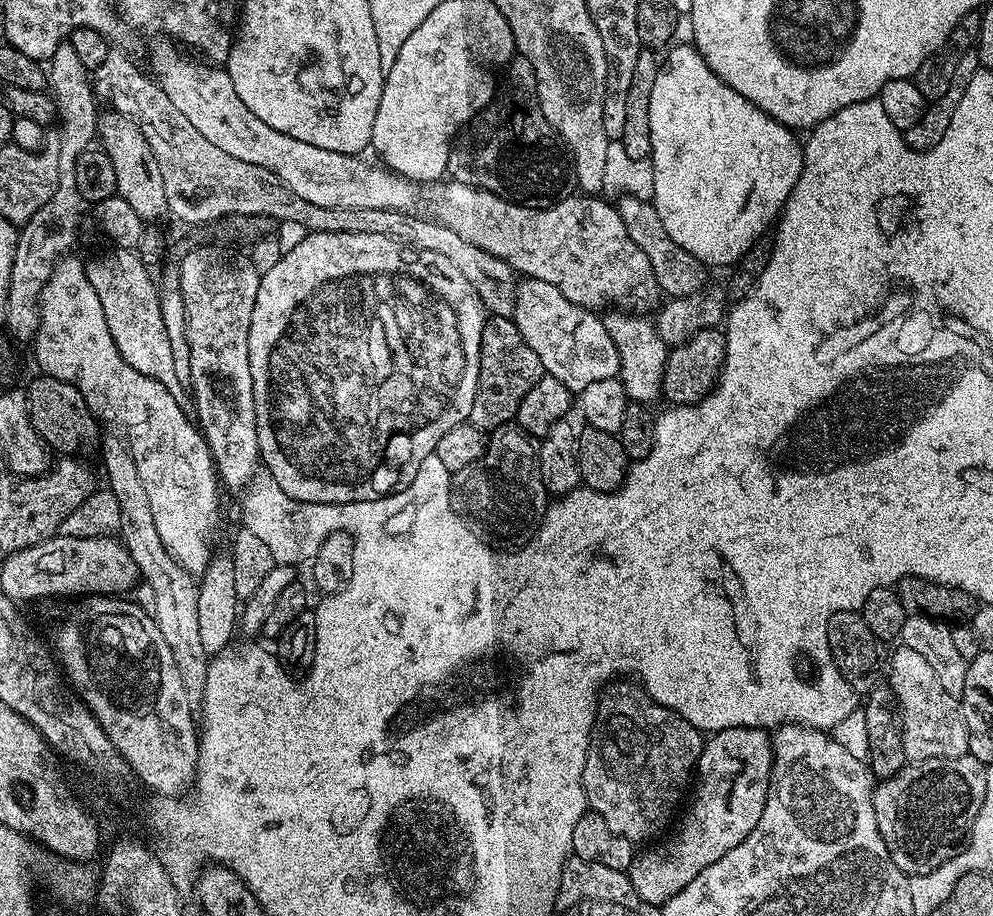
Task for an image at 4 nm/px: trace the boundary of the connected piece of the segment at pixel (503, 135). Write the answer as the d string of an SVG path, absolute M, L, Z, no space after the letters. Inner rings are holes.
M515 55L508 63L507 68L503 69L502 75L498 80L495 97L491 104L488 104L478 113L473 120L469 120L466 127L453 139L450 158L448 159L447 175L451 179L462 182L471 188L481 188L487 192L498 194L502 199L513 204L526 204L533 208L547 208L549 204L557 204L559 200L564 200L567 196L573 195L574 177L572 174L572 161L555 130L550 126L550 122L542 114L540 109L540 99L536 93L536 75L530 66L530 62L522 55Z

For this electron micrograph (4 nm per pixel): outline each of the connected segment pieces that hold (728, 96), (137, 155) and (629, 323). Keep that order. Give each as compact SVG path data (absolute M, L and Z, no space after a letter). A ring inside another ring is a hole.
M685 42L674 47L667 49L668 57L665 60L663 57L650 94L650 159L654 174L650 203L658 210L666 234L682 250L690 250L694 258L713 269L723 264L732 266L750 250L755 240L777 223L798 182L798 174L802 174L806 152L801 141L800 144L796 141L797 133L793 129L770 118L757 104L726 86L695 46Z
M104 110L99 113L96 135L99 147L110 158L114 166L114 182L116 195L126 198L129 206L138 213L138 218L145 222L160 220L169 215L166 202L166 186L162 179L162 170L158 166L158 158L150 146L150 142L142 134L140 125L130 122L120 112Z
M628 310L605 311L602 319L606 326L606 334L610 334L614 346L618 346L618 358L620 359L618 379L624 383L629 401L647 405L651 405L652 400L659 401L662 396L660 391L662 374L666 370L670 348L662 342L655 323L647 315L633 314Z

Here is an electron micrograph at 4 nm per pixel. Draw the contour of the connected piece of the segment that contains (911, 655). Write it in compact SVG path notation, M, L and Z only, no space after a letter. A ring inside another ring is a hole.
M903 646L891 653L890 667L886 672L887 687L894 690L900 703L900 713L904 719L905 761L933 760L934 758L958 758L969 755L968 727L964 715L960 713L957 697L951 696L942 686L934 666L918 654L918 650L910 650Z

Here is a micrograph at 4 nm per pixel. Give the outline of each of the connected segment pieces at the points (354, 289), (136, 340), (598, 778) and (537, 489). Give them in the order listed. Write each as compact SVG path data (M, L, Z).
M309 232L308 236L294 246L294 250L283 253L280 260L271 270L266 270L260 277L258 286L258 298L254 302L254 314L250 314L250 378L254 378L254 414L258 426L258 446L260 447L260 459L263 467L286 490L286 494L295 500L302 502L314 502L315 504L353 504L363 500L377 500L379 496L385 495L393 487L396 476L404 472L404 467L413 461L419 462L422 458L433 455L438 446L438 438L446 434L453 426L465 423L470 414L470 406L474 406L474 394L478 390L478 370L480 369L480 347L482 346L482 330L486 313L484 304L478 298L474 286L466 282L454 262L442 258L439 254L430 254L430 250L418 250L411 248L397 240L386 238L382 234L326 234L325 232Z
M110 248L110 251L98 255L85 263L87 280L94 288L98 300L102 305L102 312L106 316L106 324L110 329L111 337L118 346L119 353L130 366L134 367L140 374L154 377L167 388L173 389L179 385L174 370L174 354L171 353L170 336L166 331L166 324L162 319L161 300L159 287L155 279L151 278L149 267L141 261L139 255L129 248Z
M609 683L596 702L596 720L592 723L592 737L584 763L584 797L591 811L606 818L606 826L610 826L614 834L633 842L651 841L661 835L659 832L675 814L684 787L687 784L689 787L693 779L696 763L704 749L705 737L699 728L686 722L686 718L649 698L639 683L616 683Z
M515 423L491 429L486 440L484 456L470 466L462 466L452 474L452 508L468 524L468 529L478 539L500 550L511 550L528 543L544 522L544 511L548 509L550 493L544 489L540 454L533 437Z

